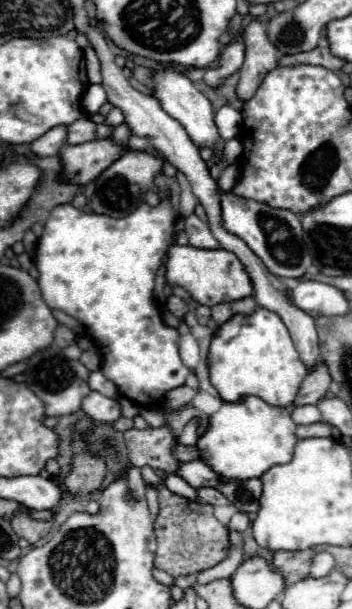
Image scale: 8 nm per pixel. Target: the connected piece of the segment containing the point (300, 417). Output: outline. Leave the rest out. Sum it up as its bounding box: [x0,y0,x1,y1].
[292,406,316,424]

